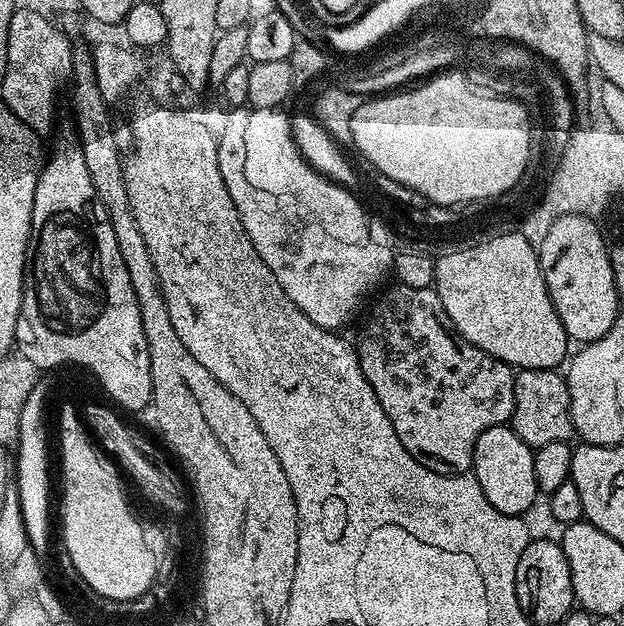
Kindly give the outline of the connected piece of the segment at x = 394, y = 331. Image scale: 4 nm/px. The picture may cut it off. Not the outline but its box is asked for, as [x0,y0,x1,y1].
[357,284,515,476]

